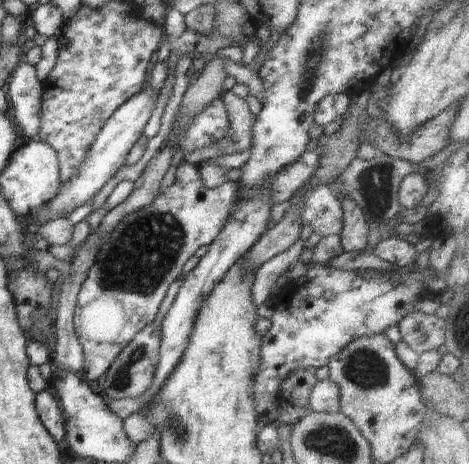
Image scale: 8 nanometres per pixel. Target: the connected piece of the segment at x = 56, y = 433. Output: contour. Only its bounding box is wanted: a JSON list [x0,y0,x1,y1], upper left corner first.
[34,390,65,442]

